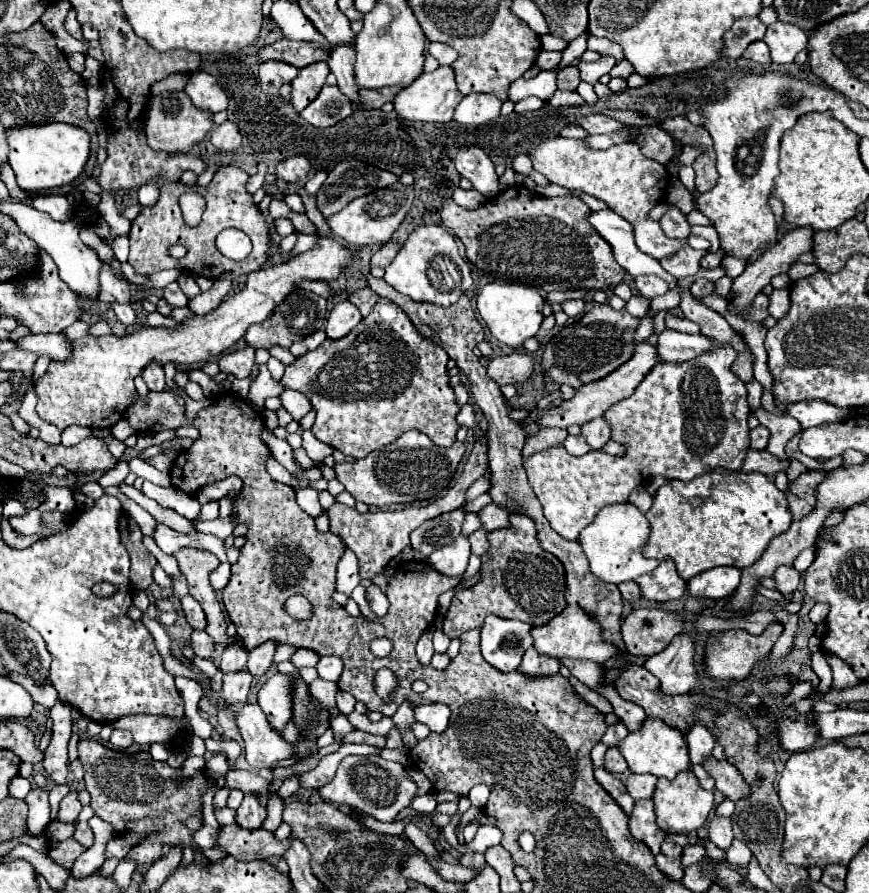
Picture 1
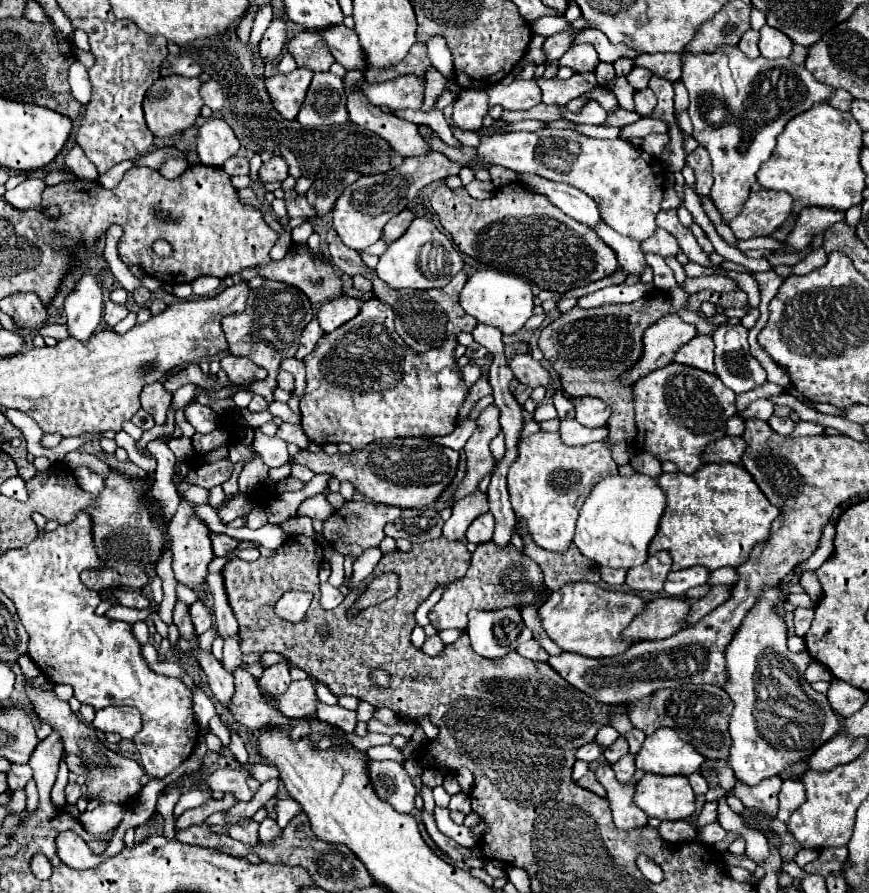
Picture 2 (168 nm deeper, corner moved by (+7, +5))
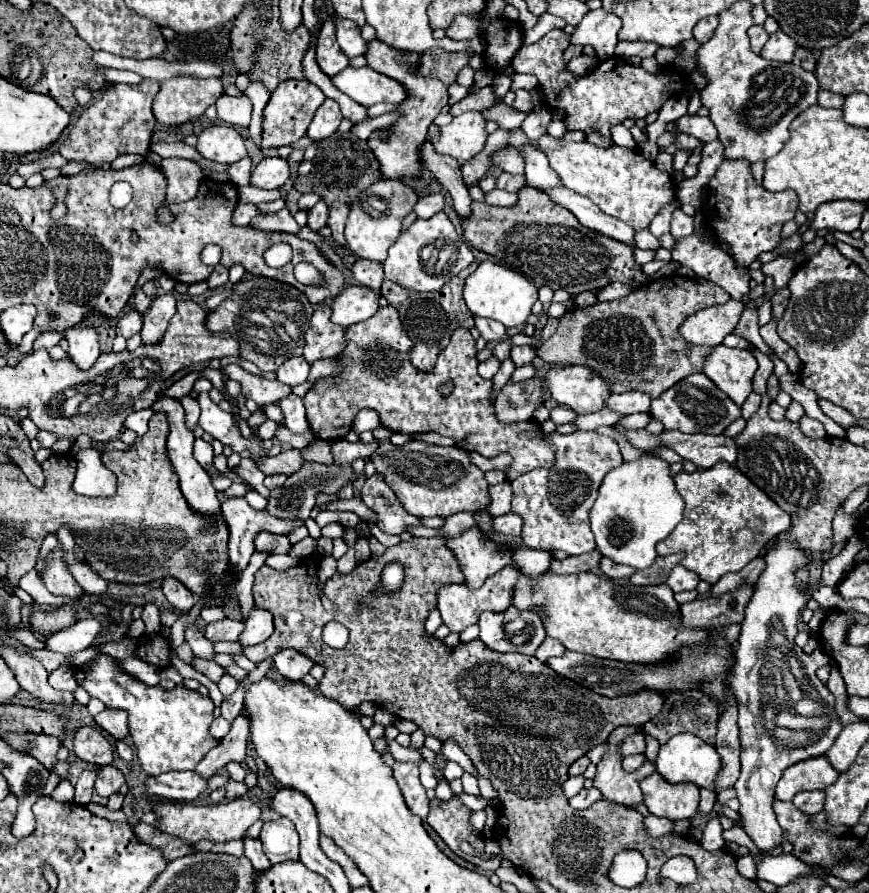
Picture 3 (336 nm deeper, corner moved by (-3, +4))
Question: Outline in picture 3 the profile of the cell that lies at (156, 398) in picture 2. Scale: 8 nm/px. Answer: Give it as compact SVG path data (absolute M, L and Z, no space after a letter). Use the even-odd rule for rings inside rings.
M162 397L158 399L154 405L152 405L154 411L162 411L168 415L168 421L170 421L170 435L168 435L168 457L180 477L180 489L186 497L186 501L190 503L190 507L206 517L212 517L212 515L220 515L220 501L216 497L216 489L212 487L210 483L210 475L206 469L200 467L200 463L194 459L192 455L192 445L194 445L194 435L192 431L186 427L184 423L184 409L180 405L180 401L176 399L170 399L170 397Z

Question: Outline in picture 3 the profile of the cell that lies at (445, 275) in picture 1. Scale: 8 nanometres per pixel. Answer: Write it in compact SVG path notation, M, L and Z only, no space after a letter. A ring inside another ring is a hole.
M440 211L430 219L416 219L406 231L400 233L398 241L388 251L388 259L384 261L384 279L390 279L406 289L436 291L472 261L474 255L470 247L458 235L448 215Z

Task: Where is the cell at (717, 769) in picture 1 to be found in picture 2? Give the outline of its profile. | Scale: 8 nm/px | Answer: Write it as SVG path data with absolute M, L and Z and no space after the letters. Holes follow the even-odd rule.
M778 776L762 780L758 786L746 786L746 784L740 784L740 780L736 780L732 794L736 798L740 798L744 806L764 810L770 816L776 816L780 784L782 784L782 780Z

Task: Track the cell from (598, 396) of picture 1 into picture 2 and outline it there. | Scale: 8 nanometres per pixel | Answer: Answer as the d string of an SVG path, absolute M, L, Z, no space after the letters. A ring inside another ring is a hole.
M670 312L670 316L662 316L660 320L656 320L646 328L642 336L644 342L642 356L630 368L630 372L624 372L624 376L620 376L620 382L630 386L648 372L670 364L674 352L694 336L696 328L692 324L686 324L678 314Z

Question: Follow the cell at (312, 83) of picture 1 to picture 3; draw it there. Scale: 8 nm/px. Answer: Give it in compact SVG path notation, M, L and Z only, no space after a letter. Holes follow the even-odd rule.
M302 79L302 81L284 81L276 87L276 91L272 93L268 105L264 107L264 115L262 115L262 143L260 149L278 149L282 145L292 145L296 143L300 137L306 135L308 125L316 113L316 109L322 105L324 101L324 93L310 81Z

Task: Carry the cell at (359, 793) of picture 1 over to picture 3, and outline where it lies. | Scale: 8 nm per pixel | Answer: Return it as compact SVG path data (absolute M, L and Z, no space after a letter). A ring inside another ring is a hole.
M396 763L394 765L394 777L396 777L396 783L406 799L406 805L408 809L418 815L420 819L426 819L428 811L430 811L430 801L426 797L426 789L422 787L420 783L420 777L418 777L418 767L414 763Z

